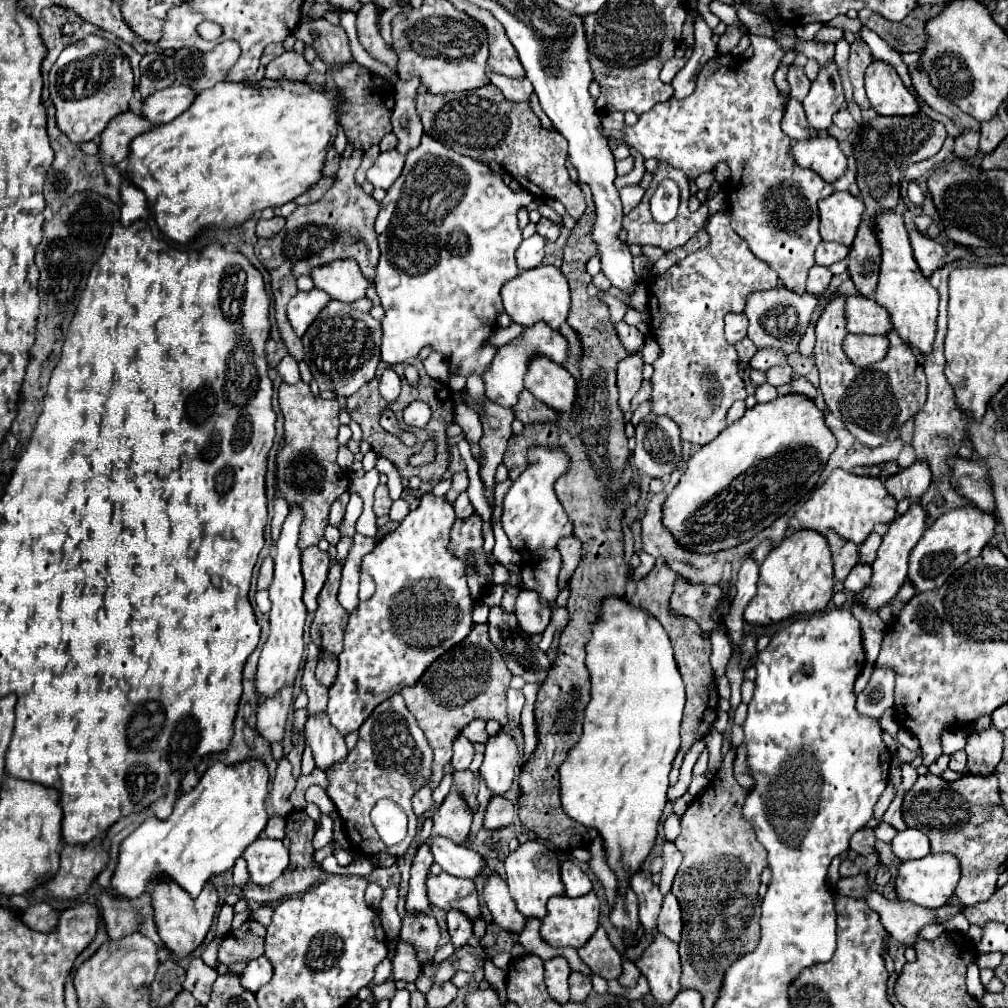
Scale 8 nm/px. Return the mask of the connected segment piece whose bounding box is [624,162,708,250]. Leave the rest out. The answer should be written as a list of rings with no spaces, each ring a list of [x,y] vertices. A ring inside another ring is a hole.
[[[660,162],[658,170],[656,170],[656,174],[654,174],[654,180],[652,180],[650,188],[646,190],[642,202],[640,202],[630,214],[624,216],[626,242],[628,242],[628,244],[654,244],[654,246],[660,246],[662,250],[672,250],[672,248],[676,248],[676,246],[684,246],[684,244],[706,224],[706,220],[708,220],[708,206],[706,206],[706,204],[702,204],[702,206],[698,208],[698,212],[690,212],[690,210],[688,210],[688,196],[690,196],[690,184],[688,184],[688,180],[684,178],[684,172],[682,172],[682,170],[676,170],[676,168],[672,168],[672,166],[664,166],[664,162]],[[664,178],[670,178],[670,180],[678,182],[678,188],[680,188],[680,208],[678,208],[676,220],[672,220],[672,222],[668,222],[668,224],[658,224],[658,222],[654,222],[654,218],[652,218],[652,214],[650,214],[648,196],[654,194],[656,186],[658,186]]]

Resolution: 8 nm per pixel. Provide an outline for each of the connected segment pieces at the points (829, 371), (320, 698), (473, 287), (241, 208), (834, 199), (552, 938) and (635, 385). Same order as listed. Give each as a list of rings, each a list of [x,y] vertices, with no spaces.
[[[836,294],[830,306],[824,310],[816,324],[816,366],[820,370],[820,390],[824,394],[830,412],[840,418],[846,428],[866,446],[882,446],[900,436],[902,426],[916,416],[926,402],[926,378],[918,358],[900,344],[888,350],[886,358],[878,362],[878,374],[872,368],[860,368],[848,362],[842,350],[842,338],[846,336],[844,322],[844,298]]]
[[[310,642],[308,644],[308,658],[306,658],[306,664],[304,664],[304,674],[302,674],[302,688],[308,694],[307,707],[312,716],[326,712],[326,704],[328,704],[328,688],[318,684],[316,678],[314,678],[318,654],[320,654],[320,650]]]
[[[426,134],[422,136],[420,146],[408,152],[404,170],[388,188],[376,218],[380,262],[374,286],[386,310],[382,318],[382,362],[406,362],[424,346],[432,346],[454,368],[448,382],[452,390],[464,390],[472,374],[484,376],[496,356],[490,334],[498,328],[498,316],[504,312],[500,288],[520,274],[516,264],[516,248],[522,242],[516,218],[518,206],[526,206],[530,200],[534,200],[532,194],[524,190],[512,192],[490,166],[456,154]]]
[[[264,78],[256,84],[218,82],[214,88],[208,88],[198,96],[188,86],[168,86],[168,90],[148,96],[144,102],[142,114],[154,124],[154,128],[132,140],[130,164],[124,176],[144,190],[158,228],[166,237],[188,244],[204,226],[238,226],[252,218],[254,212],[292,202],[296,196],[312,188],[322,178],[326,152],[338,134],[342,116],[340,106],[342,102],[336,92],[288,78]]]
[[[834,192],[818,202],[818,210],[822,240],[850,246],[866,210],[864,202],[850,192]]]
[[[594,892],[580,898],[550,898],[540,936],[554,948],[580,948],[598,928],[598,910],[600,902]]]
[[[628,354],[628,358],[618,362],[618,390],[620,390],[620,408],[622,412],[628,412],[630,400],[634,398],[634,394],[638,392],[640,384],[642,384],[642,356],[636,354]]]

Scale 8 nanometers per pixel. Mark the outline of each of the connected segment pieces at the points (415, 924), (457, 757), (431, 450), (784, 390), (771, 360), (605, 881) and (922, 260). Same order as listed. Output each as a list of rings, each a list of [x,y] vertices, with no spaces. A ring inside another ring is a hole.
[[[406,910],[404,918],[402,918],[400,938],[414,944],[422,964],[430,964],[434,958],[434,950],[438,946],[438,944],[434,944],[434,940],[436,942],[440,940],[440,928],[432,914],[420,914],[420,912]],[[434,928],[436,928],[436,938],[434,938]]]
[[[460,734],[454,740],[454,756],[452,756],[452,768],[454,770],[466,770],[474,758],[474,746]]]
[[[428,440],[418,454],[410,457],[409,463],[412,466],[422,466],[429,464],[435,459],[435,450],[436,444],[433,441]]]
[[[794,378],[790,384],[782,384],[776,388],[780,396],[784,394],[804,394],[808,398],[816,398],[816,388],[806,380],[806,378]]]
[[[758,350],[750,360],[750,368],[760,370],[760,372],[768,372],[772,366],[782,362],[782,358],[784,358],[784,354],[780,354],[778,350]]]
[[[597,837],[593,840],[588,849],[591,853],[589,868],[602,882],[609,908],[612,910],[616,901],[617,878],[607,863],[607,853],[602,838]]]
[[[910,228],[908,230],[910,236],[910,244],[914,250],[914,258],[920,266],[920,270],[924,272],[924,276],[930,276],[936,268],[958,260],[958,258],[966,258],[966,248],[958,246],[958,244],[940,244],[936,240],[932,240],[928,234]]]

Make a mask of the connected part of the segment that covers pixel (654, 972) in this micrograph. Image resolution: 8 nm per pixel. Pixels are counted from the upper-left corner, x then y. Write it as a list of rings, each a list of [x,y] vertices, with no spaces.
[[[658,934],[656,940],[636,960],[640,972],[648,978],[656,1002],[668,1006],[680,992],[680,954],[678,944]]]

